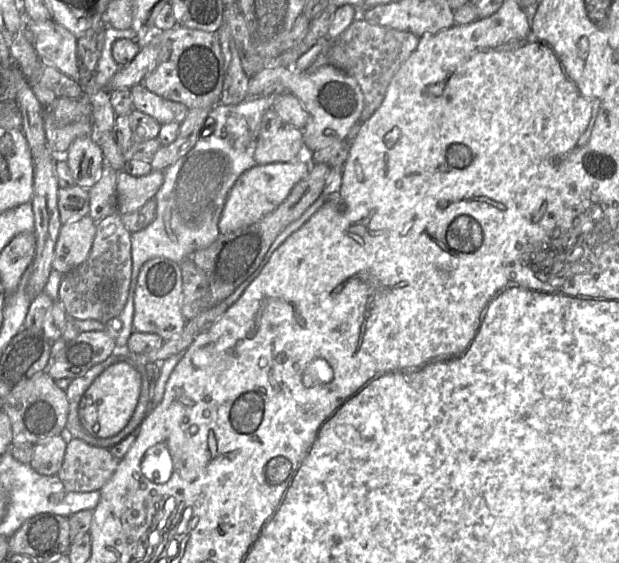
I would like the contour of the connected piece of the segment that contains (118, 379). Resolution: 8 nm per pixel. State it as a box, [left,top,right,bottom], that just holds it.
[79,360,141,438]

